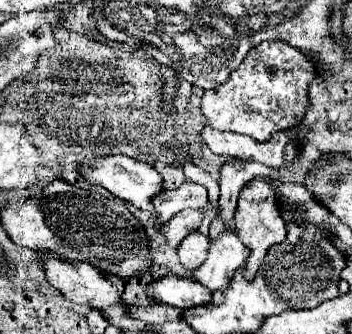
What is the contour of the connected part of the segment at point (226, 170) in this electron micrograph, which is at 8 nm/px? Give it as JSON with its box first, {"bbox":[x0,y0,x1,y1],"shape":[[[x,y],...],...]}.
{"bbox":[210,162,278,240],"shape":[[[228,162],[222,166],[220,170],[220,200],[218,200],[218,212],[210,224],[210,240],[216,240],[218,236],[222,236],[222,232],[226,232],[234,220],[234,208],[238,202],[238,194],[242,190],[242,186],[246,186],[248,180],[252,180],[254,176],[268,176],[268,178],[278,178],[276,170],[270,170],[262,164],[254,164],[254,162]]]}

